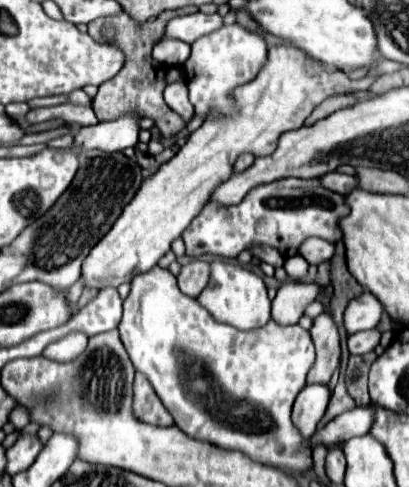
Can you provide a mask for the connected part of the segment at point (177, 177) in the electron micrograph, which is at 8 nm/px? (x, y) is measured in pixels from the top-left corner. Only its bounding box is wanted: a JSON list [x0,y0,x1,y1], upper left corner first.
[84,47,376,291]

